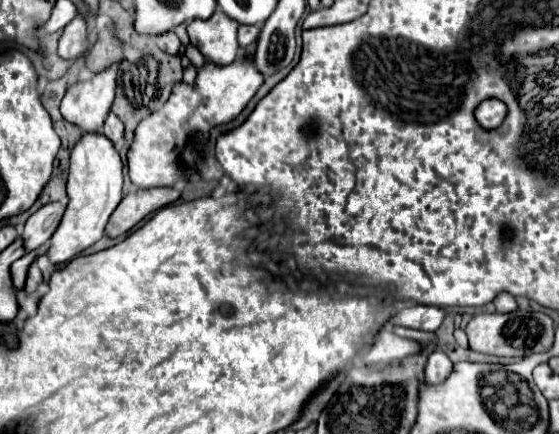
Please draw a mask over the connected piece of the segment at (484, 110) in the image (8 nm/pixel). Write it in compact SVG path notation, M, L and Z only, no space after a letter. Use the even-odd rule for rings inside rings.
M484 99L478 109L476 109L476 121L484 127L484 129L494 129L498 127L504 117L506 117L506 105L498 99Z

